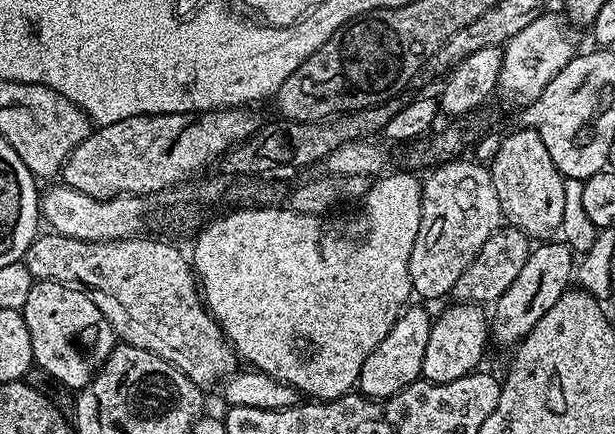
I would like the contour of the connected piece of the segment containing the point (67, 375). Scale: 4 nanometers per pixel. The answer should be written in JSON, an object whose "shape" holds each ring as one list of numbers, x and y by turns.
{"shape":[[35,281,21,312,25,319,25,327,29,327,29,339,35,356,34,364,53,375,53,379,57,379,66,389,84,389,94,379,105,359,109,359,112,349,117,344,109,319,105,319,105,315,97,311,97,303,93,303,93,299,89,299,82,289,70,289,56,281]]}

